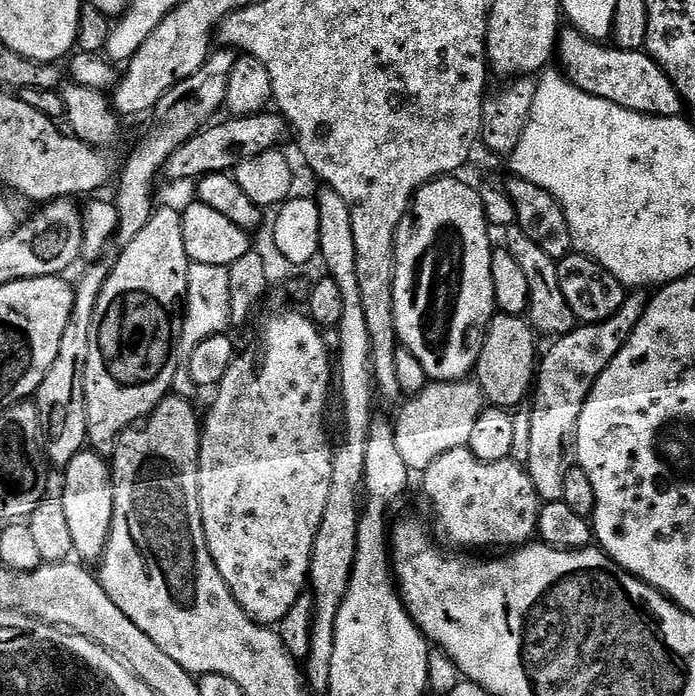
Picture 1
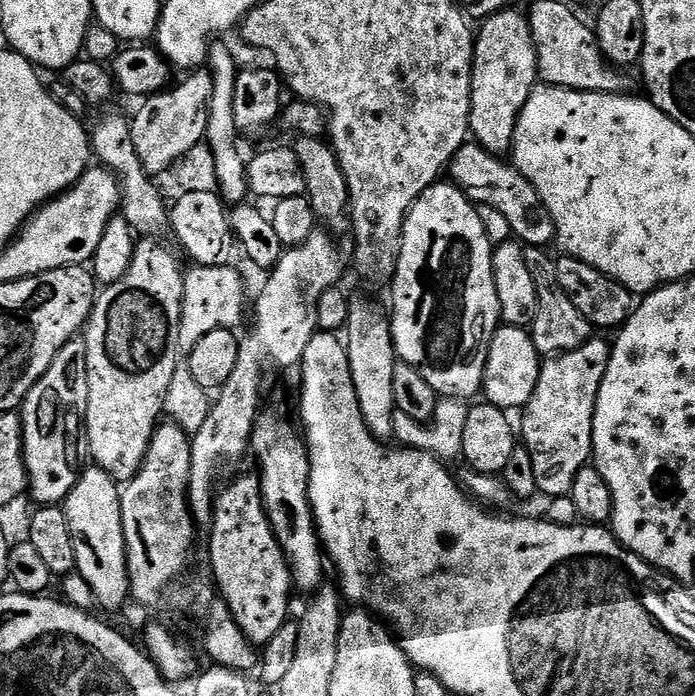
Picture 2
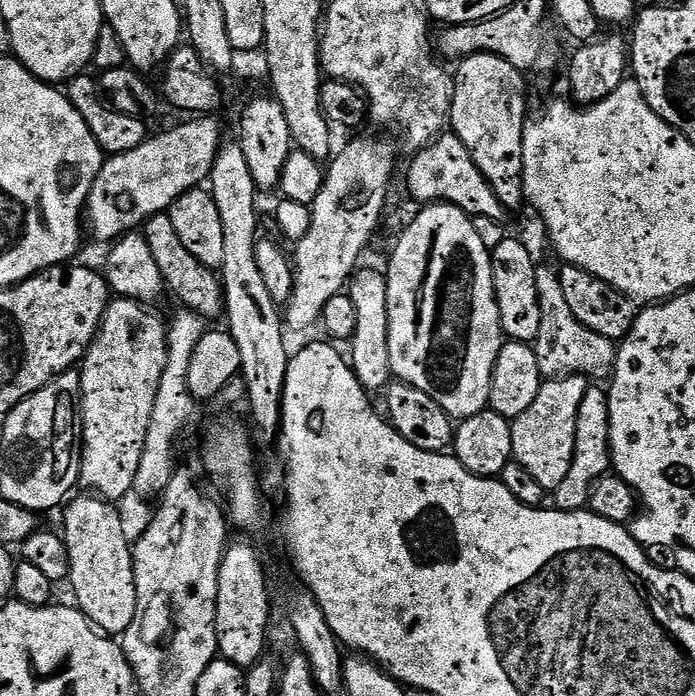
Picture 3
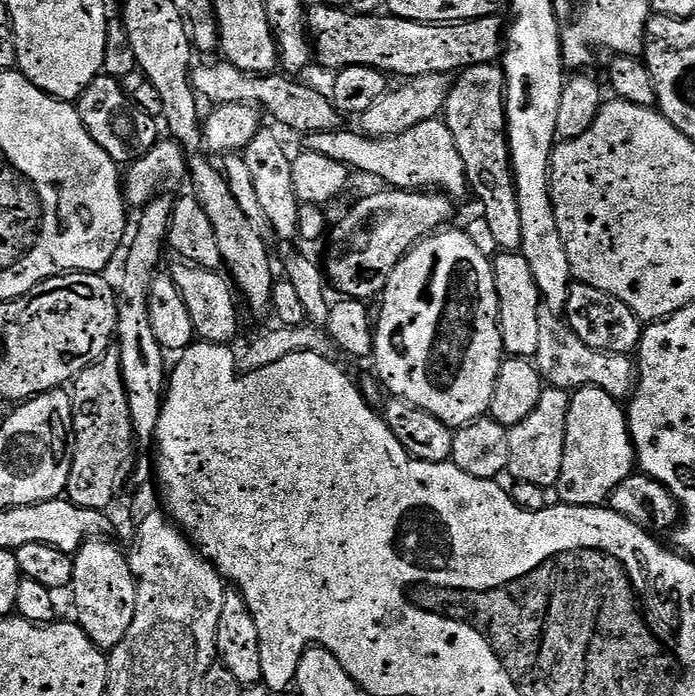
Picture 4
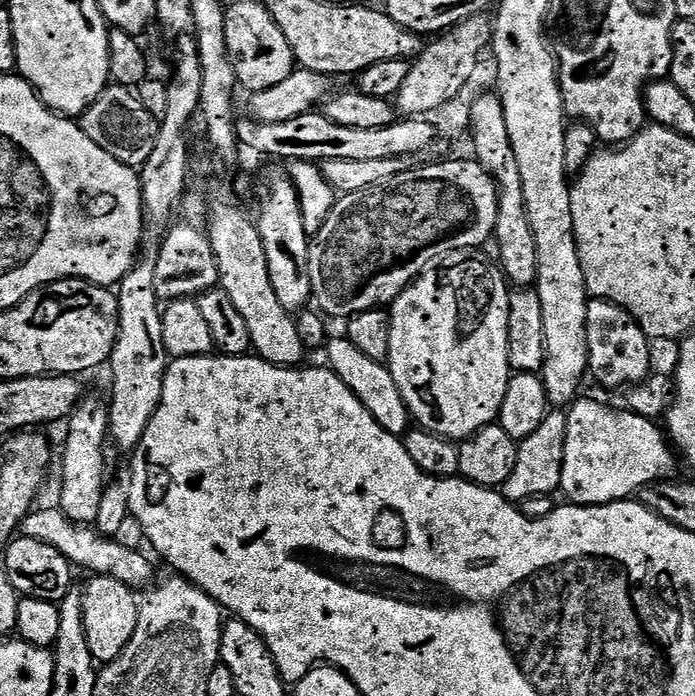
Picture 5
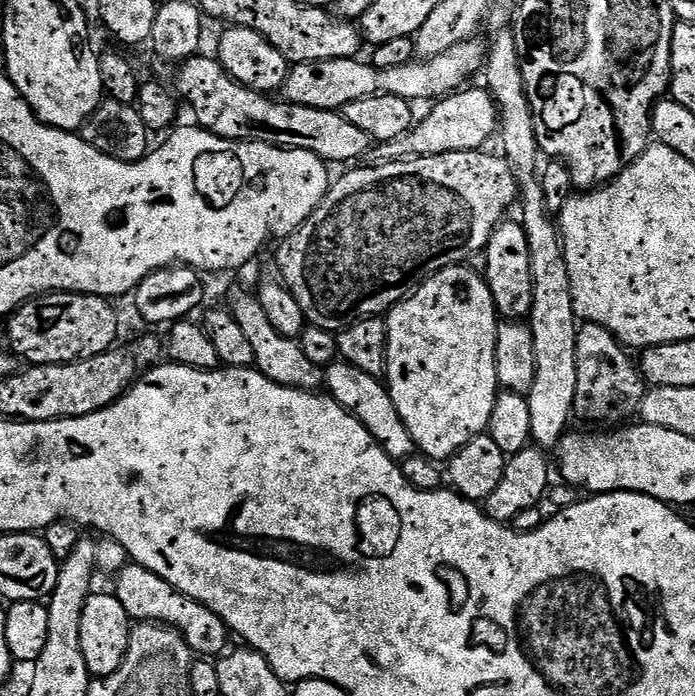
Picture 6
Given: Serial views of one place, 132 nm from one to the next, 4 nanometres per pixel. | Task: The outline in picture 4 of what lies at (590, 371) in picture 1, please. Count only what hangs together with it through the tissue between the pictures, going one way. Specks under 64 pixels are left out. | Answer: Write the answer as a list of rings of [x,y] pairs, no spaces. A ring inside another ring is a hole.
[[[545,387],[544,393],[538,398],[538,406],[532,413],[508,429],[510,454],[506,472],[507,475],[512,475],[513,481],[530,482],[546,490],[555,489],[558,474],[562,474],[569,399],[569,393],[565,389]]]

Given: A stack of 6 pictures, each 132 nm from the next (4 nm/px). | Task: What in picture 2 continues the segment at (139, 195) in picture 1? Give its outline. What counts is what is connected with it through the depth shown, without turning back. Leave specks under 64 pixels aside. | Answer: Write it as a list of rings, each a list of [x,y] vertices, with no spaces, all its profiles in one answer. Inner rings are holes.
[[[197,69],[182,84],[147,97],[140,110],[131,117],[131,138],[139,161],[149,176],[156,178],[180,161],[208,133],[209,100],[213,94],[211,71]]]

